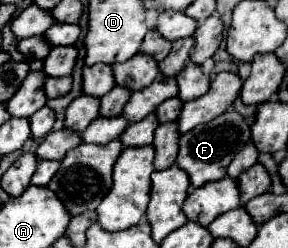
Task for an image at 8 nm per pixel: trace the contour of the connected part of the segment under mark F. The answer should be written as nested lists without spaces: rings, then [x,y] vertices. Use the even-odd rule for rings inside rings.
[[[225,112],[221,114],[219,118],[207,122],[207,124],[201,124],[201,126],[195,126],[193,130],[181,134],[181,140],[179,140],[179,154],[177,154],[177,166],[183,168],[187,174],[189,174],[189,180],[191,180],[191,186],[193,188],[199,188],[203,186],[205,182],[213,182],[213,180],[219,180],[223,178],[227,172],[227,166],[229,162],[233,160],[233,156],[251,140],[251,134],[249,134],[249,124],[247,120],[239,114],[239,112]]]

